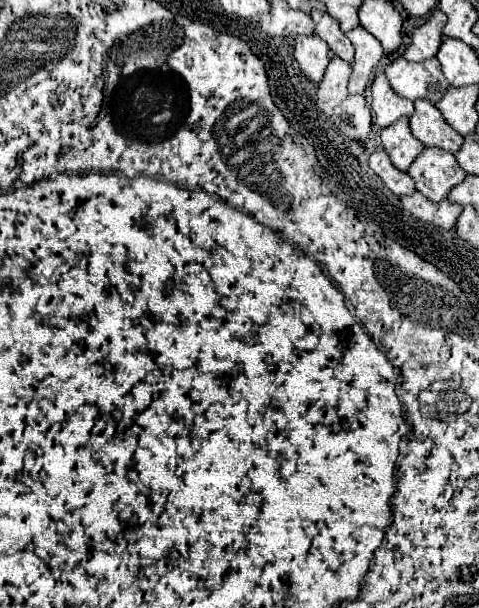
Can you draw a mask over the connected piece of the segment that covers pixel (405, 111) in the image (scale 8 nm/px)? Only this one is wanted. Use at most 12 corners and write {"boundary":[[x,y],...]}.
{"boundary":[[383,72],[371,84],[379,128],[411,116],[413,102],[397,96]]}

